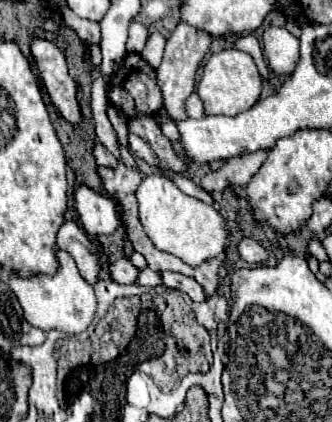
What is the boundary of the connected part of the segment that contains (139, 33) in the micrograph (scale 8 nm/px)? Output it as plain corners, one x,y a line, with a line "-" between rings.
131,22
129,24
129,38
127,38
127,52
141,54
145,42
147,42
147,28
139,22

